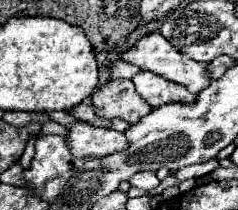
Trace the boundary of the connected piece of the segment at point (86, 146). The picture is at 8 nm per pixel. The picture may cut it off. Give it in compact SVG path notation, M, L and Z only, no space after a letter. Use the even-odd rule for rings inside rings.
M77 123L69 127L67 145L77 159L87 157L105 157L129 147L129 141L123 133L115 129L97 129L87 123Z

